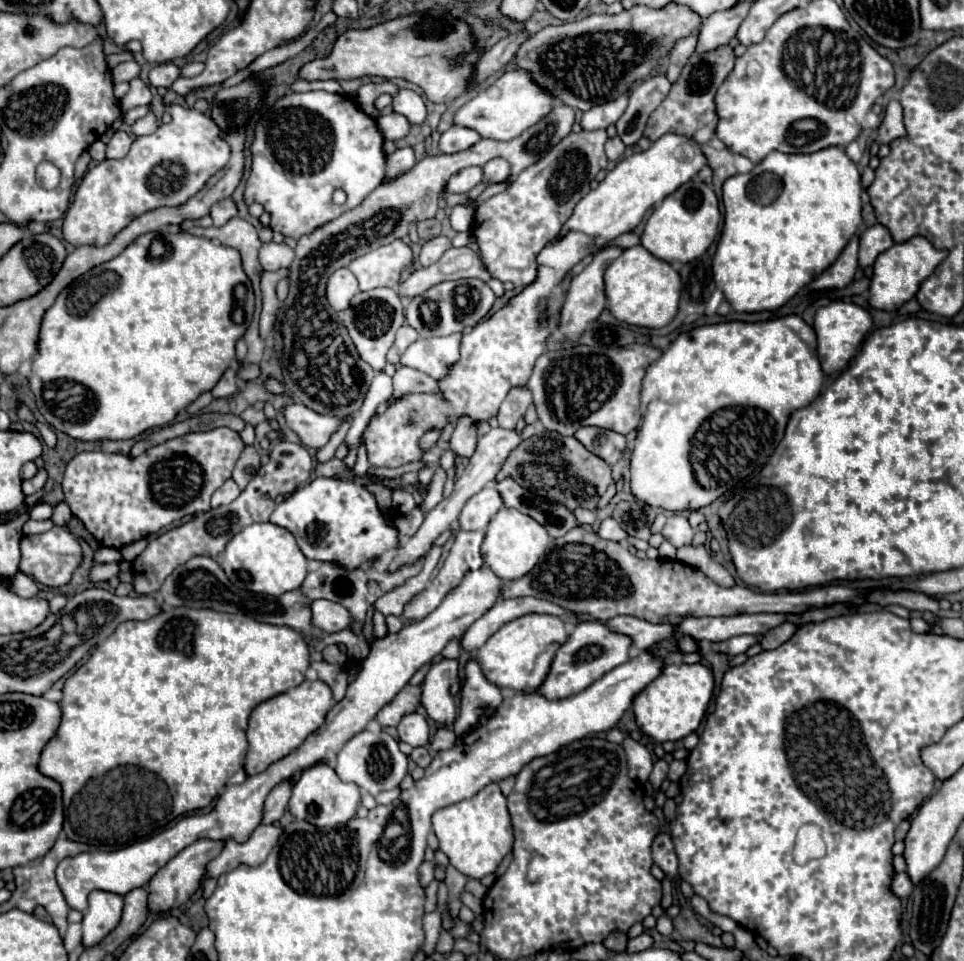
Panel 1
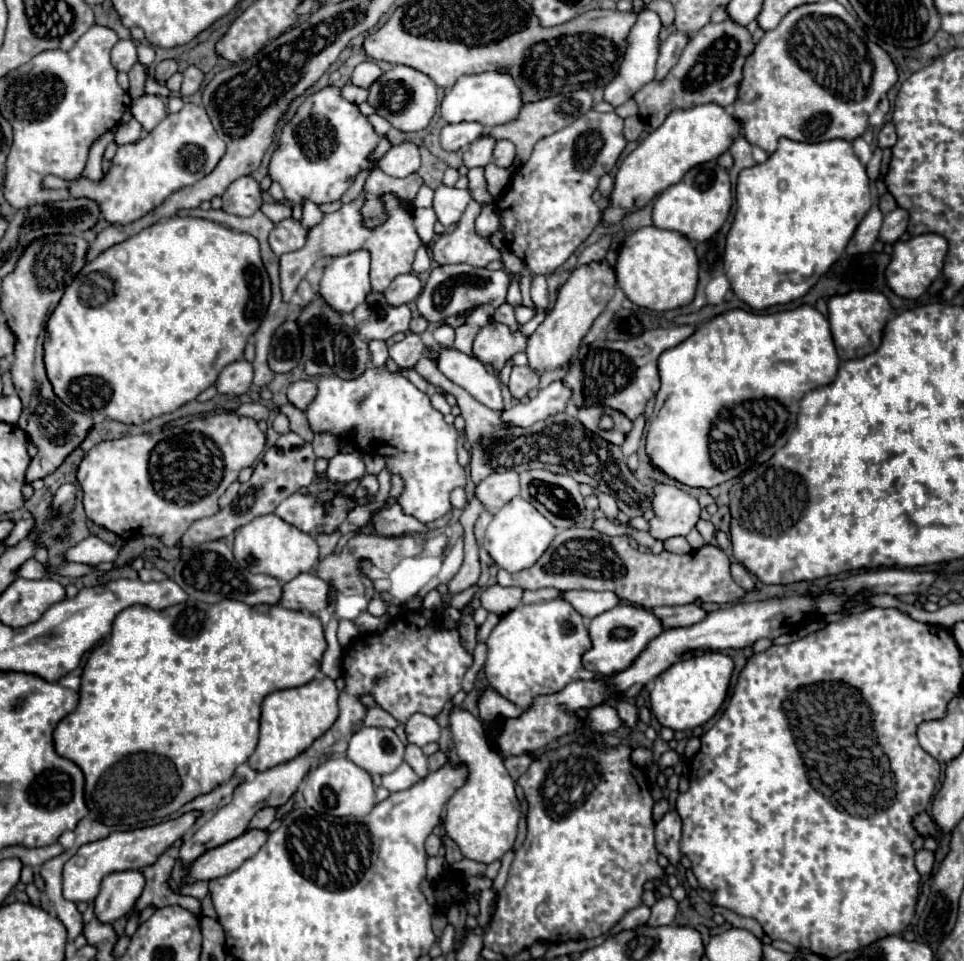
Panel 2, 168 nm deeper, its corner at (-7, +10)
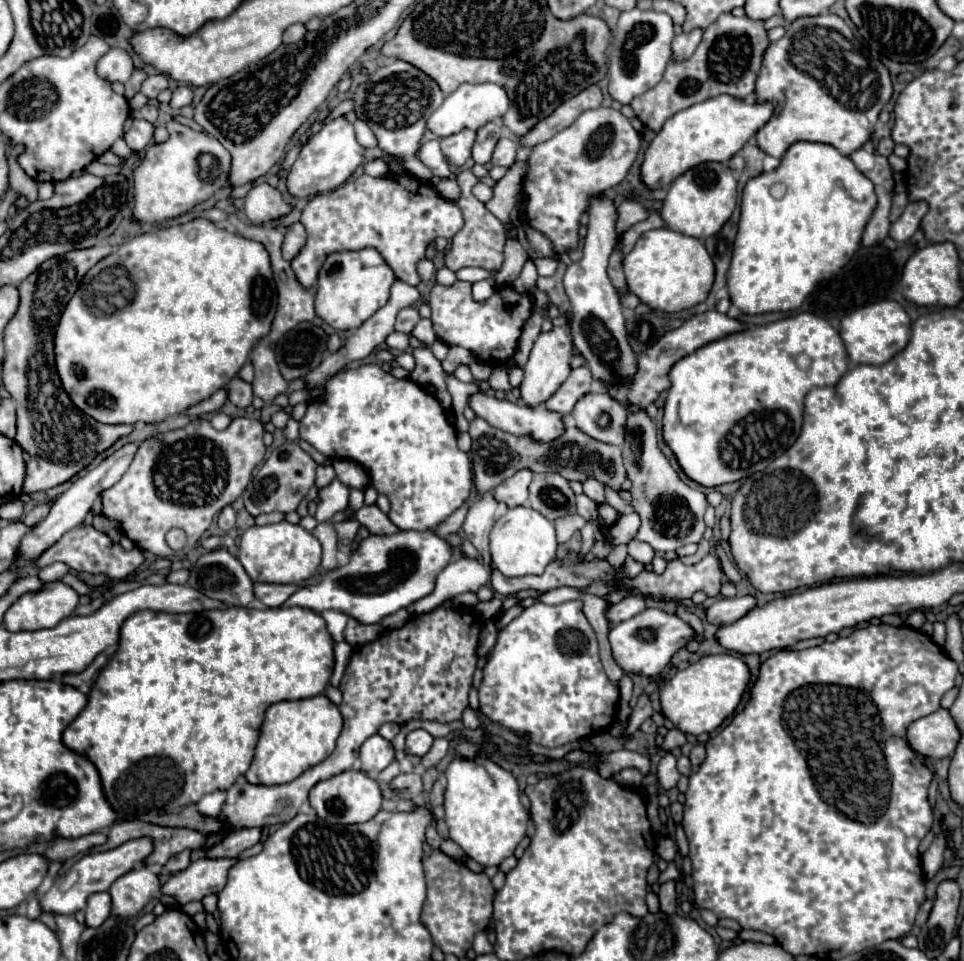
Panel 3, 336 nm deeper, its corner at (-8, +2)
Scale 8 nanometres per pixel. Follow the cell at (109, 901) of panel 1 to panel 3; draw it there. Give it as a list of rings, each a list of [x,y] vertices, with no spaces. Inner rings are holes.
[[[142,866],[120,876],[108,892],[112,894],[112,914],[132,918],[148,900],[160,896],[160,880],[148,866]]]

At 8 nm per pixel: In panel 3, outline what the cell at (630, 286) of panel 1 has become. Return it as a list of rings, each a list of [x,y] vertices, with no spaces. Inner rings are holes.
[[[658,228],[646,232],[624,258],[624,274],[630,292],[634,292],[650,308],[678,312],[704,302],[714,284],[714,262],[702,240]]]

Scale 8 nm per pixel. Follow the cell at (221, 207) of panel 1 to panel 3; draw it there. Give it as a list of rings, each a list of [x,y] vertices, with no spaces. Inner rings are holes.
[[[258,182],[244,198],[244,214],[252,224],[266,224],[274,222],[280,216],[286,216],[292,212],[292,204],[288,204],[282,196],[282,192],[268,182]]]

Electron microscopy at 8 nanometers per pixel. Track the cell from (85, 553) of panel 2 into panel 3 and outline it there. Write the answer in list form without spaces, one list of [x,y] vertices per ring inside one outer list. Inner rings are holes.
[[[56,562],[56,564],[52,564],[52,566],[42,568],[42,570],[38,572],[38,578],[40,578],[44,584],[48,584],[48,582],[54,582],[54,580],[60,580],[64,574],[68,574],[68,566]]]

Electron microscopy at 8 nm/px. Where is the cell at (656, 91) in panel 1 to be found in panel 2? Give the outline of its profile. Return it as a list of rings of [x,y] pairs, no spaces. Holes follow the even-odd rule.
[[[673,32],[661,44],[659,60],[657,60],[657,72],[655,72],[655,80],[657,82],[661,82],[669,74],[669,70],[677,64],[677,60],[681,58],[681,52],[683,52],[687,42],[689,42],[689,34],[685,34],[685,32]]]

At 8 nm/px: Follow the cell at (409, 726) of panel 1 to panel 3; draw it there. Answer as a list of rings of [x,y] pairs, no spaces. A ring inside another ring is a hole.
[[[412,730],[408,736],[406,736],[406,746],[404,746],[404,752],[408,756],[424,756],[430,746],[432,746],[432,736],[426,732],[426,730]]]

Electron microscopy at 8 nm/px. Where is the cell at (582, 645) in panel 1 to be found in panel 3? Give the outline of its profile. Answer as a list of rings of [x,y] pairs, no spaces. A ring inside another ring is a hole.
[[[646,608],[642,614],[614,624],[608,638],[612,644],[612,654],[626,674],[636,672],[644,676],[660,676],[670,664],[672,656],[696,638],[696,630],[686,624],[678,614],[670,614],[660,608]]]

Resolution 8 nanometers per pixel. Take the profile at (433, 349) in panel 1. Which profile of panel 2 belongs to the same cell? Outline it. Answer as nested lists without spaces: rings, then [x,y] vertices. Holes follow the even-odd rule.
[[[437,346],[437,368],[455,384],[465,388],[475,400],[491,410],[503,410],[501,386],[493,372],[489,372],[477,358],[459,352],[457,348]]]

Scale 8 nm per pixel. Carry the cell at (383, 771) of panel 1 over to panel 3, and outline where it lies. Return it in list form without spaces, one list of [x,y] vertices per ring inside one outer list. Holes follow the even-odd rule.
[[[380,734],[370,736],[362,748],[360,748],[360,762],[362,762],[362,770],[368,772],[370,776],[376,776],[378,772],[382,772],[390,762],[394,760],[394,748],[392,742],[382,738]]]

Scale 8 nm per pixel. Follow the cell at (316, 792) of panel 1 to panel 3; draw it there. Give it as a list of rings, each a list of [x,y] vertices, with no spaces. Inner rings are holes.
[[[348,770],[318,782],[310,790],[310,804],[316,810],[316,814],[330,824],[360,824],[376,816],[382,804],[382,792],[380,792],[380,784],[374,778],[370,778],[366,772]]]

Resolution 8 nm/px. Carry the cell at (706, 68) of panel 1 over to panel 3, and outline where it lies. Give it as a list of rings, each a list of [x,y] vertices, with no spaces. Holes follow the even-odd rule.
[[[730,12],[718,16],[718,20],[706,28],[704,40],[696,48],[696,52],[688,60],[670,60],[666,66],[664,78],[648,92],[636,96],[630,106],[644,126],[658,132],[664,122],[676,112],[690,108],[696,102],[708,100],[718,94],[732,94],[736,98],[746,98],[754,92],[754,84],[760,72],[762,56],[770,46],[768,30],[764,28],[764,20],[736,18]]]

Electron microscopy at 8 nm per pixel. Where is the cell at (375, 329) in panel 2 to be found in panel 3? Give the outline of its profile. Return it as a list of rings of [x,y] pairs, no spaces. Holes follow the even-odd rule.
[[[408,306],[404,310],[400,310],[398,318],[396,318],[396,332],[404,332],[404,334],[410,334],[412,328],[418,324],[420,320],[420,314],[414,306]]]

